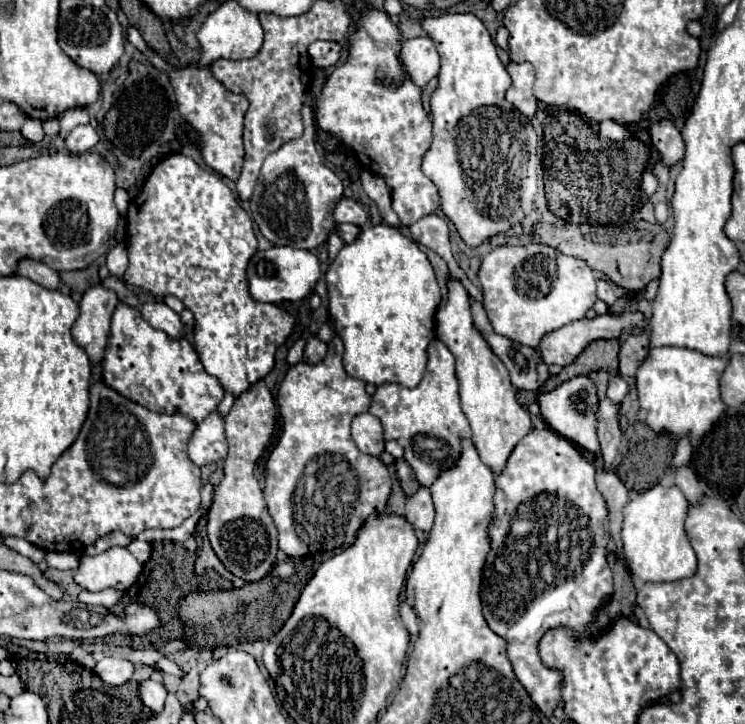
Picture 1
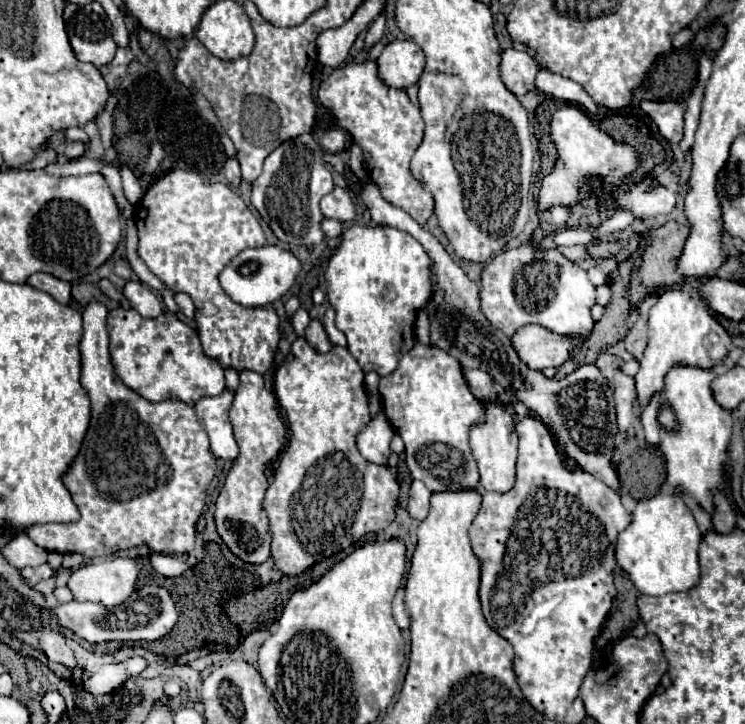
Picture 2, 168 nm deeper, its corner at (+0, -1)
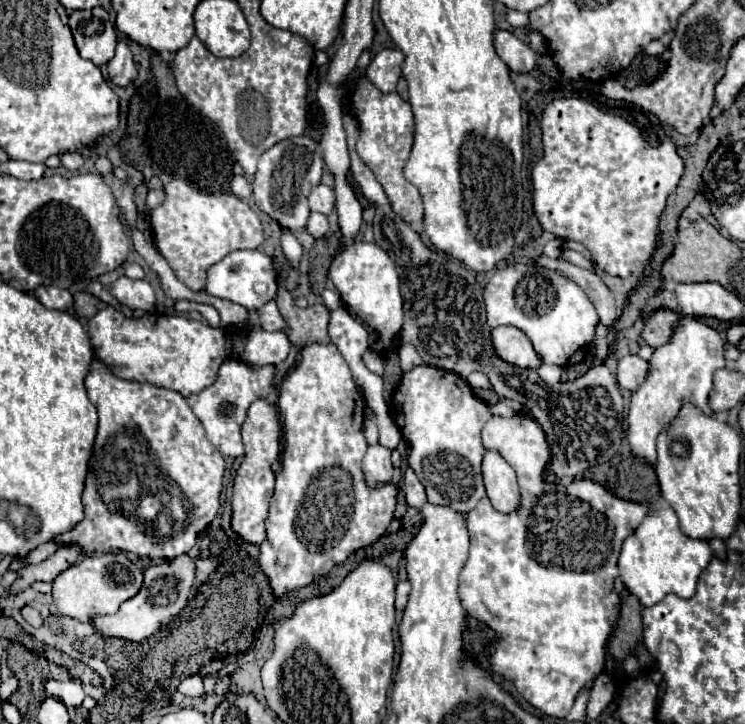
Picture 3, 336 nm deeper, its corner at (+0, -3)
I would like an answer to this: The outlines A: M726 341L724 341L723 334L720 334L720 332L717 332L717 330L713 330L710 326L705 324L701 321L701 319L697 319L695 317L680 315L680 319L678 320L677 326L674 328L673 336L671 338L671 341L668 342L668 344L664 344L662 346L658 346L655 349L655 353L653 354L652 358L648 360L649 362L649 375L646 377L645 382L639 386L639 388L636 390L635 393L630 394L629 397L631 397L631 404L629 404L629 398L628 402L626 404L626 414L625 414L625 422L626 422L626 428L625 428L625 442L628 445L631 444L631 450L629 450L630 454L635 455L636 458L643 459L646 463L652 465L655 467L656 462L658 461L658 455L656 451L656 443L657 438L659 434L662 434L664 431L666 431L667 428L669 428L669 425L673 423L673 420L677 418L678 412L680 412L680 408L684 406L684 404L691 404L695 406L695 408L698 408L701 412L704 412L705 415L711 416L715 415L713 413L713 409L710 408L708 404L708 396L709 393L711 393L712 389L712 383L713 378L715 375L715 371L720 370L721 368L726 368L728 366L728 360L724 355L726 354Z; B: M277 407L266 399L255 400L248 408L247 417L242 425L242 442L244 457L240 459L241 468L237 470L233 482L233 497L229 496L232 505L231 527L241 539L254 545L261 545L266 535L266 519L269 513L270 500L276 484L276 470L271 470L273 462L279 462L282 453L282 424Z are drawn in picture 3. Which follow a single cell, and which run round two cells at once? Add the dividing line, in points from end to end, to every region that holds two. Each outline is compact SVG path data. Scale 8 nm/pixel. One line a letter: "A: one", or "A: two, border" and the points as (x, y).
A: one
B: one

